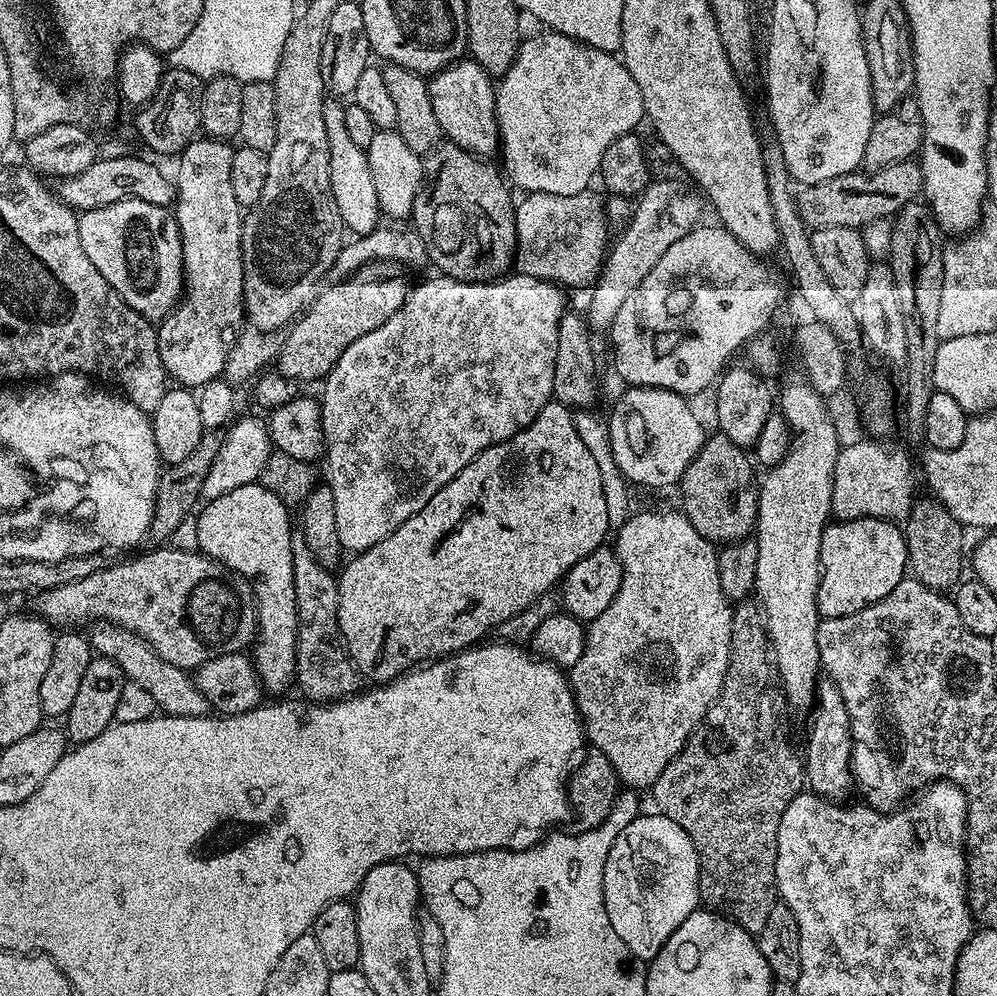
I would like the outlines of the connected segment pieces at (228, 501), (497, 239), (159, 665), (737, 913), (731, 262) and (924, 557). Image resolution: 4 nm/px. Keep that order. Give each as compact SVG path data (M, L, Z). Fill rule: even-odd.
M257 482L238 486L203 506L205 508L201 507L196 516L198 549L252 585L258 639L251 645L250 659L256 665L265 693L284 692L288 684L290 688L296 675L296 599L292 561L294 520L288 517L289 505L283 504L271 490Z
M447 142L437 144L423 161L424 177L414 198L410 224L419 231L431 267L436 267L435 271L441 276L467 284L486 284L509 275L516 258L516 204L501 169Z
M105 623L93 628L96 628L90 632L90 643L93 649L99 655L114 661L131 683L142 686L142 690L146 690L150 698L154 698L156 707L161 713L170 716L209 715L208 699L197 690L195 681L185 669L163 660L142 637L128 632L125 628Z
M740 602L735 605L732 613L732 633L730 634L730 658L726 666L726 678L720 691L720 696L710 706L704 716L704 721L692 733L683 750L670 761L666 770L653 782L650 789L652 800L656 803L655 811L659 815L670 818L670 822L678 822L682 830L694 842L694 850L698 854L700 863L700 899L711 911L727 916L736 924L741 924L747 932L759 934L762 926L766 926L766 917L778 902L776 890L776 859L778 858L778 826L782 826L782 814L786 814L786 806L790 806L793 798L800 795L806 784L804 775L804 761L801 753L796 753L788 745L788 736L780 729L780 720L776 717L776 696L778 700L778 680L774 675L774 665L768 647L768 632L764 629L762 613L755 603Z
M722 226L716 228L693 228L686 238L674 242L658 266L642 278L638 290L626 298L618 318L614 318L610 335L612 348L616 351L616 368L625 380L625 385L633 388L664 388L677 392L682 397L693 398L717 383L725 369L724 362L735 352L736 347L747 345L753 336L763 333L764 327L772 320L772 315L780 308L784 292L776 281L776 276L764 265L765 261L751 252L734 234Z
M927 498L928 500L917 499L913 503L912 510L908 514L908 519L903 521L902 531L904 540L908 544L908 566L911 575L915 579L921 580L927 588L932 588L935 592L947 593L949 590L955 589L956 585L962 579L960 567L965 567L966 552L964 556L964 532L965 529L952 517L948 512L945 504L941 504L935 498Z

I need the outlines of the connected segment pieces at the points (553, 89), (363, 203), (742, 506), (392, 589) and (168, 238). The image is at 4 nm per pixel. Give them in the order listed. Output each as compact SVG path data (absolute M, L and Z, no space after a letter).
M540 30L529 40L528 37L521 39L510 70L499 77L495 90L502 156L504 152L502 172L507 183L513 189L521 188L524 194L578 194L589 191L591 184L588 183L597 179L606 146L610 146L614 138L633 131L637 127L635 124L646 116L642 94L634 78L630 78L623 59L551 30Z
M325 99L326 142L330 146L330 190L334 194L334 202L338 202L338 214L345 229L353 237L368 236L381 227L382 213L378 206L378 194L374 190L374 177L370 175L367 151L350 139L344 110L345 105L339 99Z
M713 434L705 439L699 454L690 466L686 466L678 481L680 496L684 499L682 511L702 538L723 546L753 535L758 510L758 480L752 477L752 468L754 464L749 453L730 442L730 438Z
M549 402L518 434L514 434L506 442L498 442L482 454L478 454L476 459L470 461L468 465L454 477L418 514L406 518L402 526L398 526L389 536L382 538L374 546L370 546L366 551L353 555L352 560L343 565L338 576L340 589L338 590L338 626L340 627L340 639L348 649L348 657L361 674L365 681L379 686L398 679L405 672L413 671L417 666L425 662L439 660L452 655L453 652L463 652L465 648L479 645L485 639L488 631L499 629L506 618L514 618L522 610L533 607L536 600L543 592L551 590L555 584L563 577L569 569L582 558L586 558L591 552L596 551L605 543L604 540L610 536L608 518L606 516L606 494L602 490L602 474L598 470L598 462L594 462L594 454L586 450L586 445L582 443L582 438L578 438L576 429L576 418L573 409L567 404L559 402Z
M123 200L79 213L82 250L98 266L98 274L138 314L159 322L176 307L186 287L184 243L175 215L167 207L141 200Z

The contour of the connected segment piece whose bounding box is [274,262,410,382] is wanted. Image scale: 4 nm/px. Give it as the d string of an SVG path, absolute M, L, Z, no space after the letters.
M373 262L336 282L340 284L330 285L325 292L323 289L311 307L295 321L294 327L287 333L289 336L283 337L280 354L274 361L278 371L297 382L323 381L338 358L342 358L342 350L346 350L350 342L358 342L362 334L378 330L378 326L382 326L382 322L386 322L386 318L390 318L390 314L406 302L410 284L400 277L399 270L392 262Z

